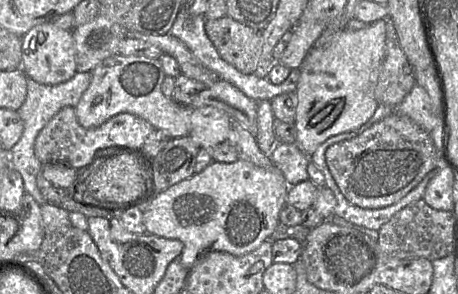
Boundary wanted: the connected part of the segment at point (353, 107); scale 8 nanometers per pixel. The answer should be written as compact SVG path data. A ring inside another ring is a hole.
M386 20L357 31L343 29L323 48L312 47L299 68L300 78L294 93L298 103L295 112L297 145L306 155L311 157L319 145L332 136L359 129L374 115L378 106L375 88L385 55Z

